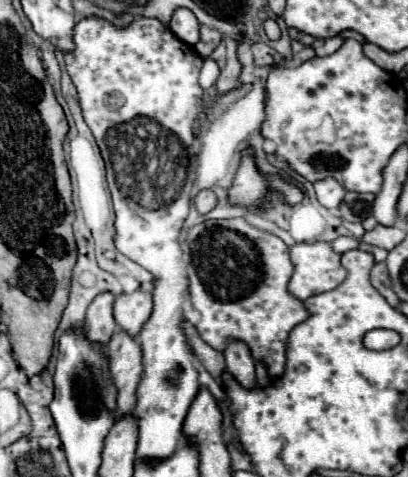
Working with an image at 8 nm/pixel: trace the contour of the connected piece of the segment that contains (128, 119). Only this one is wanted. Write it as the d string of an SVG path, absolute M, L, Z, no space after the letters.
M88 16L88 18L82 18L80 22L76 22L74 26L74 52L68 52L64 54L64 62L66 62L66 70L78 90L78 102L80 102L80 108L82 108L82 118L84 122L88 124L88 128L92 130L94 138L96 138L96 144L102 152L102 158L106 162L106 178L108 178L108 186L110 186L110 192L112 192L112 202L114 202L114 214L116 214L116 220L114 220L114 246L128 258L132 258L134 262L138 262L140 266L144 266L150 274L154 274L154 290L152 290L152 296L154 296L154 310L152 310L152 316L148 318L148 322L142 326L140 334L136 336L138 344L142 346L142 364L144 364L144 374L142 374L142 380L138 384L138 390L136 390L136 396L138 396L138 402L136 402L136 408L134 408L134 416L138 420L138 450L136 450L136 456L140 460L156 460L156 458L168 458L174 454L178 442L182 440L182 424L184 424L184 418L186 418L186 412L194 400L194 396L198 394L200 390L200 384L198 384L198 370L194 368L194 350L190 348L190 342L186 340L186 334L184 330L180 328L182 322L184 322L184 306L186 306L186 296L189 293L190 279L196 281L194 274L197 274L194 266L191 263L191 250L190 248L180 248L180 242L178 242L178 236L180 236L180 230L182 230L182 224L190 212L190 192L192 192L192 184L194 184L194 172L196 172L196 156L188 156L186 154L186 146L192 146L194 142L194 132L192 132L192 126L198 118L198 114L204 110L204 104L202 104L202 94L204 90L200 88L198 84L198 74L200 74L200 68L202 68L202 62L204 58L198 56L194 52L194 48L182 40L178 40L168 26L164 26L160 20L156 18L136 18L134 22L130 22L128 26L120 28L120 26L114 26L112 22L104 20L104 18L98 18L98 16Z

